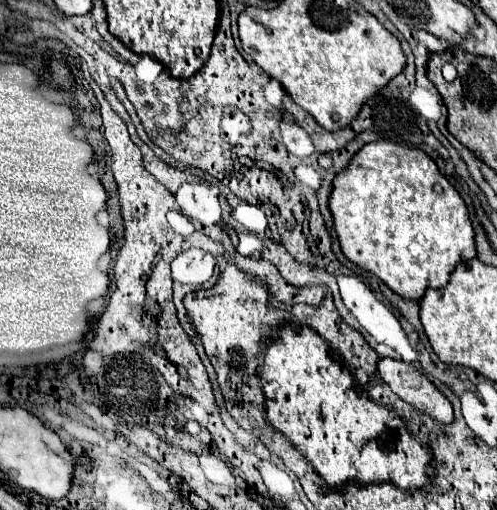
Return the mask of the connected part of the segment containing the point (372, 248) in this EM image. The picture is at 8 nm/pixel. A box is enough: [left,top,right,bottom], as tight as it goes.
[329,141,477,301]

